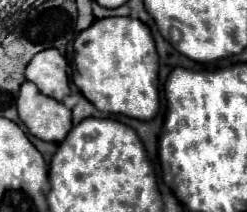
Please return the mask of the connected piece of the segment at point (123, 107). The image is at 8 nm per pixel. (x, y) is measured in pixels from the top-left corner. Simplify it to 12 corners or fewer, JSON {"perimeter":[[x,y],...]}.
{"perimeter":[[135,18],[75,38],[75,86],[101,112],[153,120],[159,56]]}

